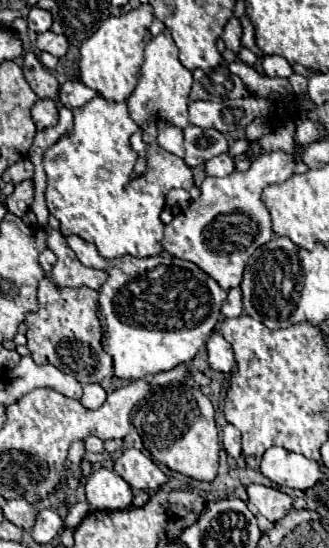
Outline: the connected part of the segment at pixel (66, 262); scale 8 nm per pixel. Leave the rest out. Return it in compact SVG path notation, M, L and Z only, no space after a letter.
M46 227L46 243L48 243L48 249L58 257L58 261L50 273L50 281L56 287L90 287L90 289L102 287L102 283L106 279L104 271L84 267L76 259L76 253L62 239L60 231Z

